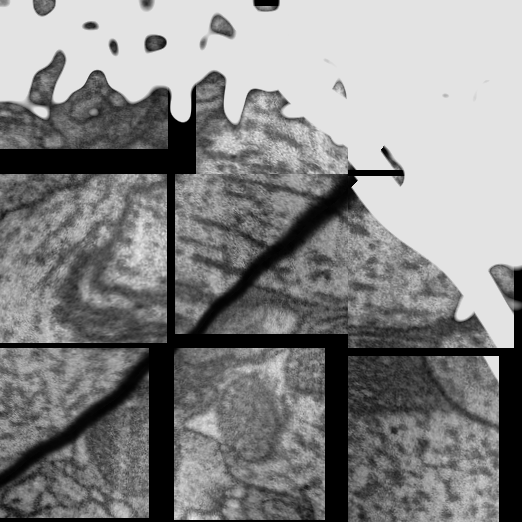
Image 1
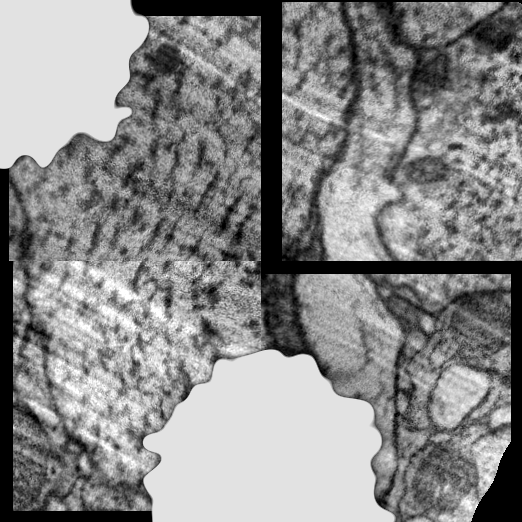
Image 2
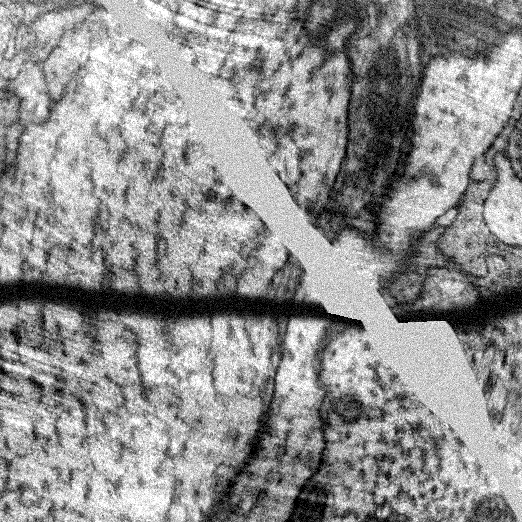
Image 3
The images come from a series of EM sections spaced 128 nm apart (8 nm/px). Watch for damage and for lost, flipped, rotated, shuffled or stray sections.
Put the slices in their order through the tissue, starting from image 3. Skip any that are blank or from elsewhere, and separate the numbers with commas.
3, 2, 1

